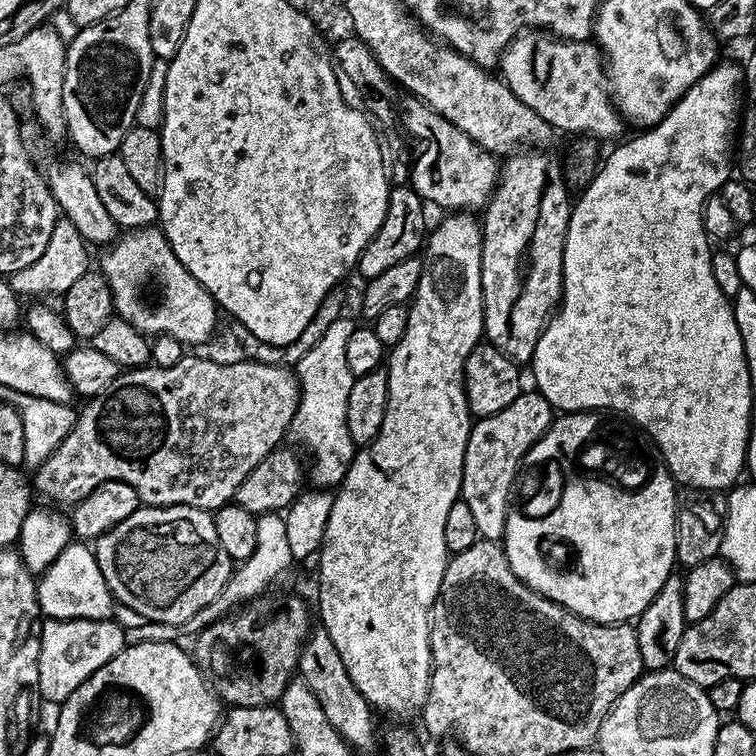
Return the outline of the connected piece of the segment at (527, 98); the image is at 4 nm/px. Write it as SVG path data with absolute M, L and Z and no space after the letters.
M528 30L508 45L500 57L498 68L510 91L526 106L530 106L530 110L537 112L547 124L552 125L553 129L560 131L561 128L564 132L576 132L572 134L587 134L603 141L602 139L608 140L611 136L618 135L624 128L625 121L606 83L606 68L602 63L602 53L595 43L588 40L561 40L540 30Z

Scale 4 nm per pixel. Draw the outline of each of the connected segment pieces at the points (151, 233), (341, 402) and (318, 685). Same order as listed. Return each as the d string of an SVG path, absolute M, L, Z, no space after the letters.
M149 226L129 231L111 246L105 247L103 252L104 257L98 268L112 291L112 306L119 319L130 322L130 326L149 338L169 336L181 340L185 346L204 344L211 338L212 331L216 328L218 305L211 294L192 277L190 270L186 270L186 266L178 262L174 250L168 245L168 240L159 227Z
M348 316L336 319L322 340L294 366L300 386L300 402L290 432L310 450L312 466L308 468L308 478L309 481L311 478L311 485L317 489L332 490L339 487L356 453L356 445L346 425L346 402L355 380L347 365L346 345L355 327L355 321L348 319Z
M322 626L313 627L304 641L298 676L306 682L306 686L310 686L310 690L314 690L314 698L318 698L326 718L330 718L330 726L338 730L346 743L356 750L375 746L376 720L372 717L374 709L358 690L358 686L354 686L350 674L346 674L346 662L342 662L342 654L338 654L338 646L334 646L330 634Z

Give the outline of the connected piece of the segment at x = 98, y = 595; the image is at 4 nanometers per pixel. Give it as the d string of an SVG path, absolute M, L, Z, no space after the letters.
M84 542L68 544L56 561L39 573L36 593L41 613L53 620L106 620L113 615L113 594L102 578L95 551Z

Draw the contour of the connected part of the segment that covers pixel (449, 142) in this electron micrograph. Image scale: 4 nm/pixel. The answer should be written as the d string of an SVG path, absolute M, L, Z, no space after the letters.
M411 94L404 98L398 104L398 120L403 131L413 141L417 140L410 169L411 188L429 205L437 204L440 208L448 208L444 210L483 209L498 183L501 165L497 157L478 146L478 142L471 140L446 118L442 118L442 114L435 112L426 102Z

